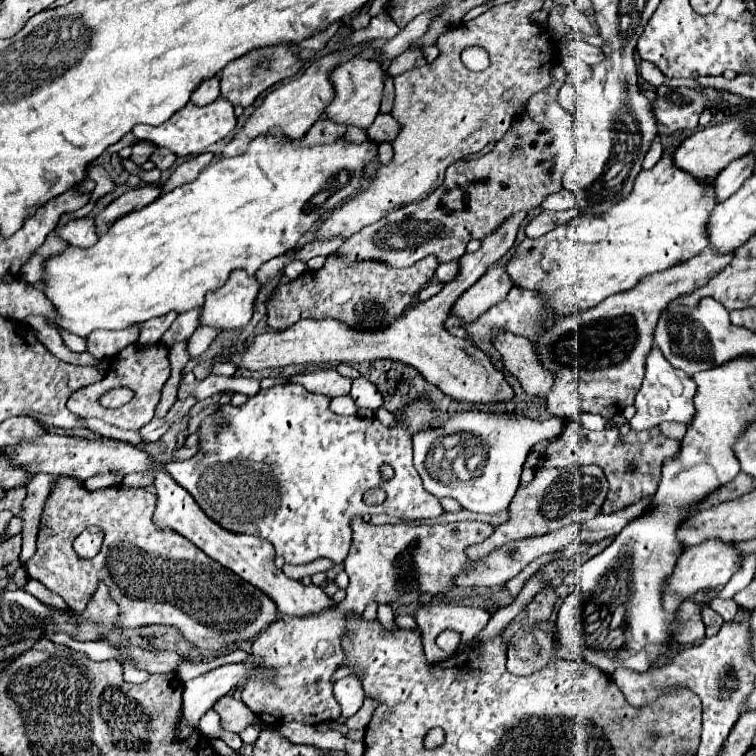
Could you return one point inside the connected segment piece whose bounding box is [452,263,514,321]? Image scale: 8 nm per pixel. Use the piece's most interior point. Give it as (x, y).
(494, 286)

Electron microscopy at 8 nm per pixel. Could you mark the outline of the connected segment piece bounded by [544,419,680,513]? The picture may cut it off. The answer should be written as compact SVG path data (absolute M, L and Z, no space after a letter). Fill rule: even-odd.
M570 419L566 431L548 445L544 455L544 467L600 465L610 483L608 497L602 505L602 513L614 513L656 493L662 461L674 457L678 453L678 447L680 447L678 441L664 437L656 427L650 431L630 431L628 435L622 437L616 427L602 431L584 431L578 419ZM628 465L634 469L634 473L628 473Z

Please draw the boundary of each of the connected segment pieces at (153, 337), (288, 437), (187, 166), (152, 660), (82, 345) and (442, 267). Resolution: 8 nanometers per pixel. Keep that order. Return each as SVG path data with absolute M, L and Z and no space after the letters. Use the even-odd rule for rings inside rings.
M171 311L162 317L156 317L156 319L150 319L150 321L142 323L140 325L140 335L138 335L138 339L132 345L136 349L156 345L160 341L160 337L164 335L164 331L171 326L177 316L178 314L175 311Z
M282 383L270 389L260 389L240 407L222 405L210 413L198 429L198 453L192 459L168 463L166 471L196 499L196 503L212 521L232 533L256 535L270 541L276 549L276 555L286 563L302 565L318 557L328 557L334 563L342 563L352 543L352 517L386 513L402 521L416 521L434 519L444 513L440 501L422 487L418 471L412 463L412 433L420 433L420 429L428 429L432 423L434 405L432 401L424 401L424 397L408 403L400 415L396 415L396 425L386 427L376 417L358 419L356 415L336 415L330 409L330 397L310 393L298 383ZM218 419L222 425L214 429L212 421ZM382 463L394 467L396 475L392 481L382 481L378 473ZM376 487L386 491L386 501L378 507L364 505L362 495Z
M200 153L196 157L192 157L190 161L184 161L182 165L176 167L176 171L170 175L170 179L164 185L164 193L176 189L178 185L184 185L188 181L192 181L204 167L208 167L208 163L214 159L214 153Z
M128 647L120 649L120 653L132 657L140 667L150 673L176 673L182 663L182 657L178 653L168 651L142 651L138 647Z
M57 328L57 329L61 334L61 337L64 343L67 345L67 347L70 350L78 353L81 353L87 350L86 341L83 338L77 335L74 335L72 333L69 333L68 331L62 328Z
M450 261L450 263L440 263L434 277L440 281L440 283L448 283L456 277L458 273L458 261Z

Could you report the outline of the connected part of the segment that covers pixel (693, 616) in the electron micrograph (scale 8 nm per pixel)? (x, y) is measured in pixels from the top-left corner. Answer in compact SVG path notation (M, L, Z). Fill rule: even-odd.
M686 599L680 607L680 629L674 633L674 643L694 645L705 637L705 626L700 619L700 609L694 599Z

